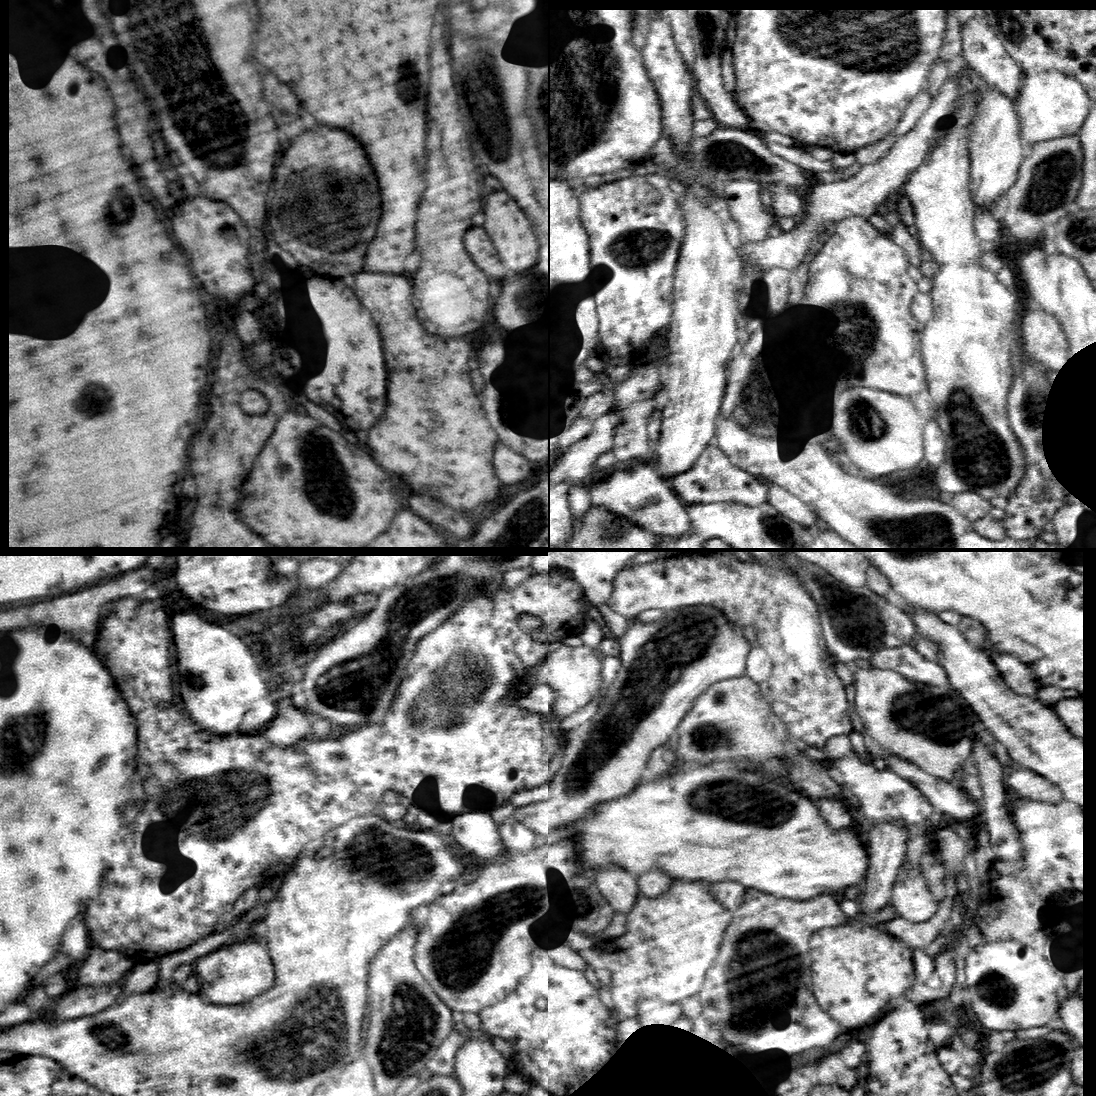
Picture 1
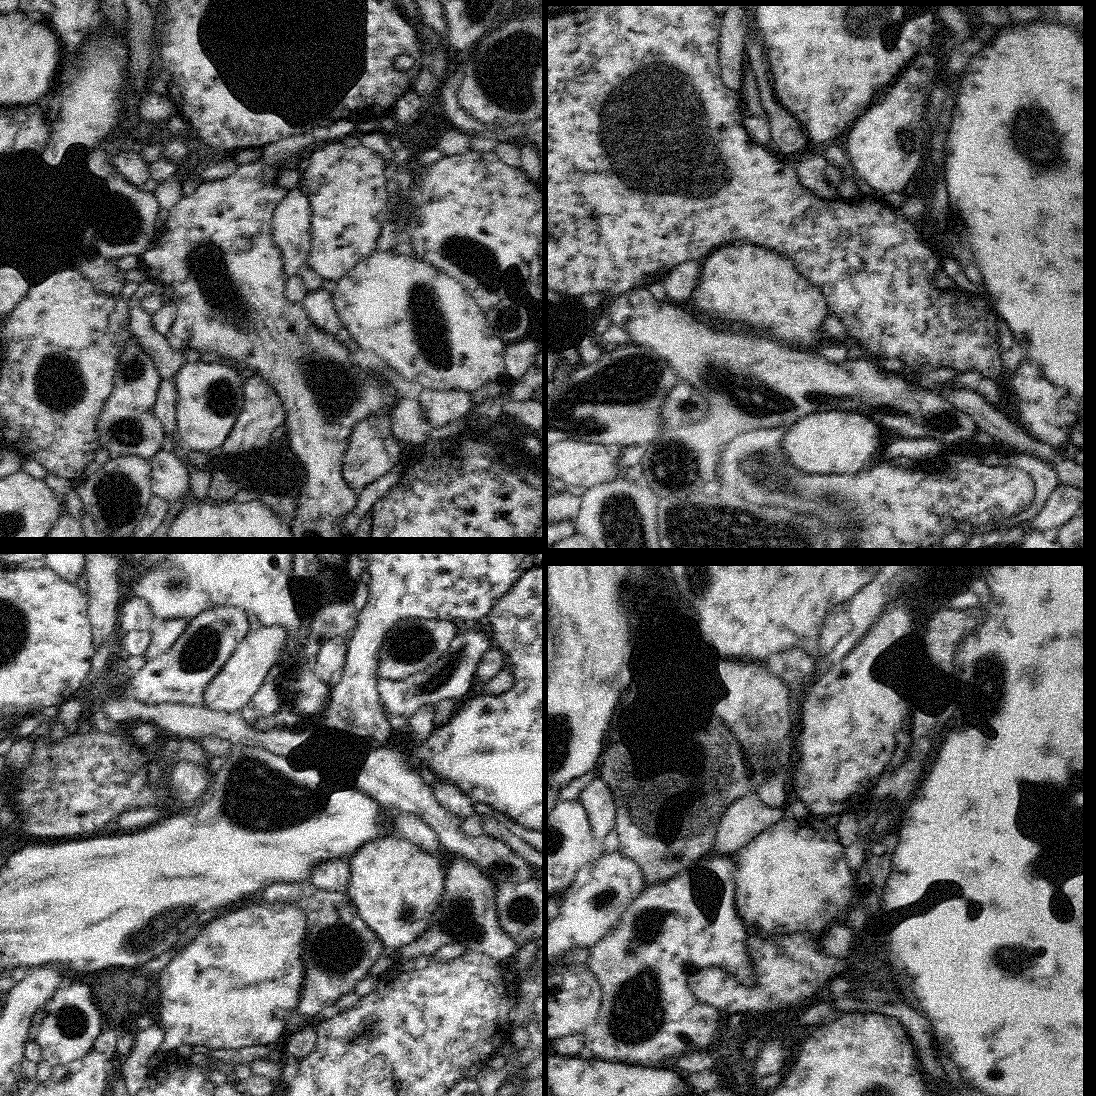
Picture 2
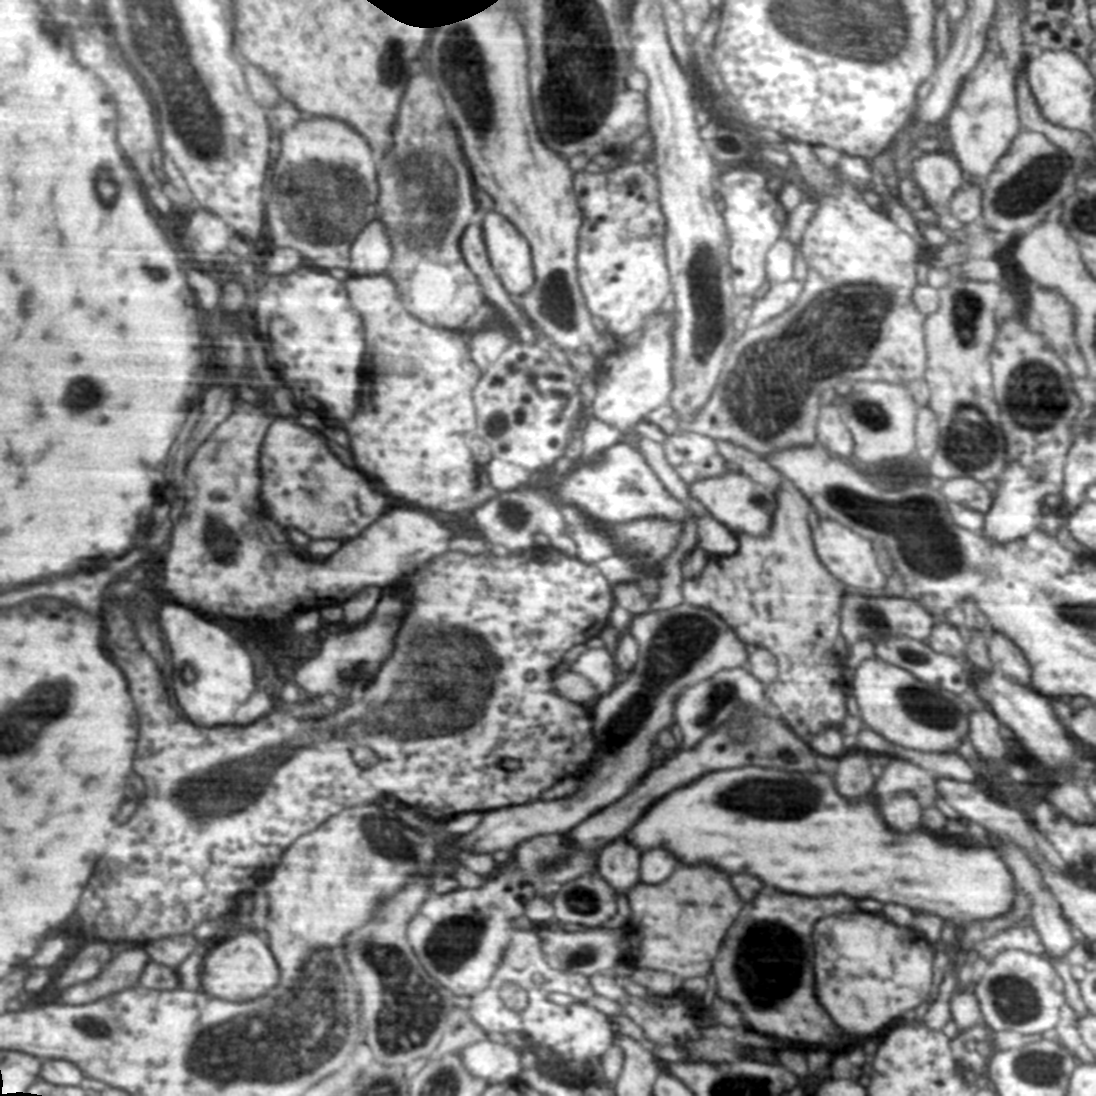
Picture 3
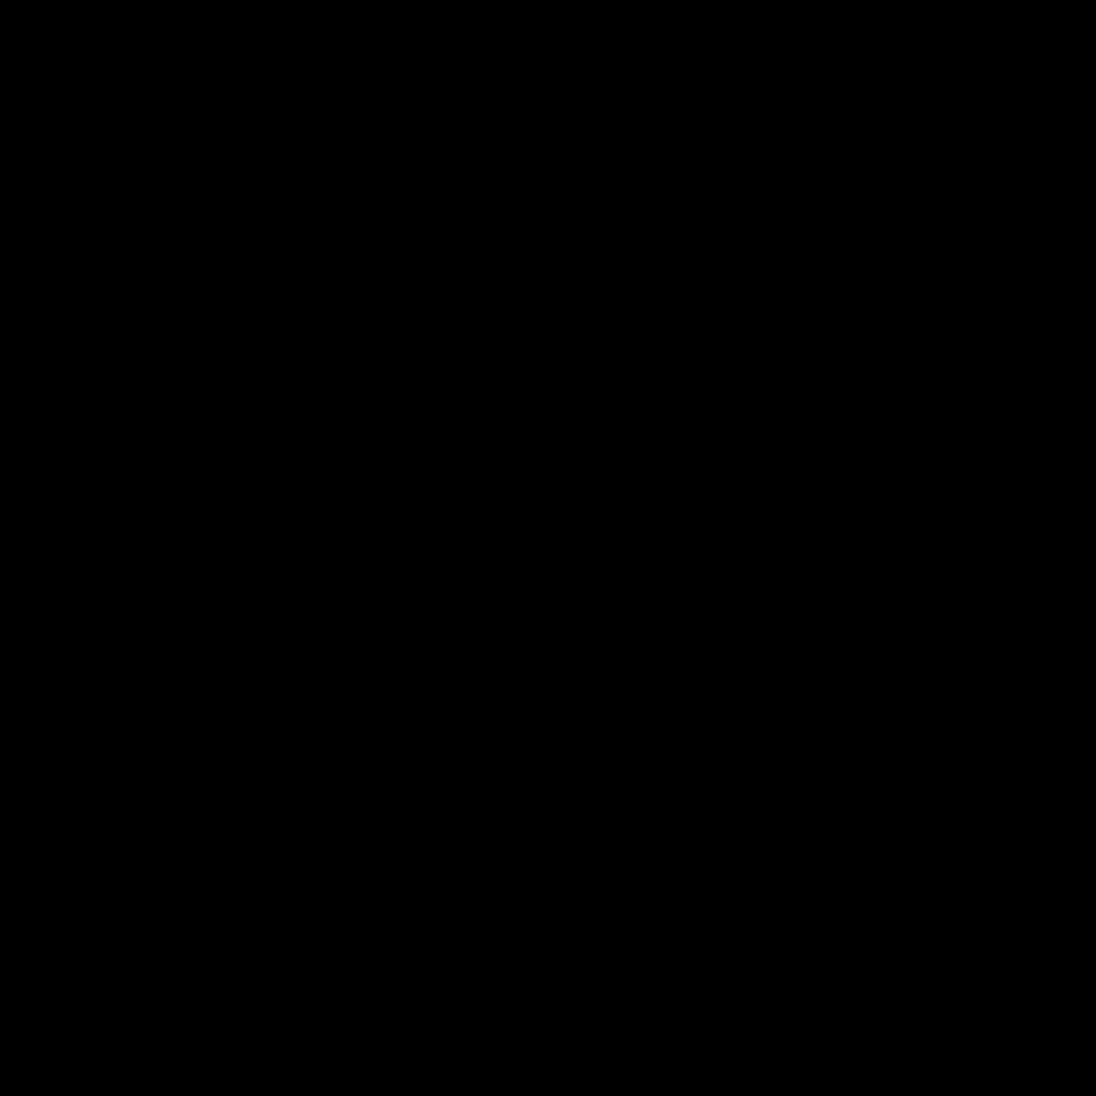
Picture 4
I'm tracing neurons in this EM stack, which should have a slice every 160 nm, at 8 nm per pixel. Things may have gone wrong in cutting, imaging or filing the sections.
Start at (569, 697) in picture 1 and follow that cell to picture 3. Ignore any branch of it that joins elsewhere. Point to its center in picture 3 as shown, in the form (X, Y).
(597, 665)

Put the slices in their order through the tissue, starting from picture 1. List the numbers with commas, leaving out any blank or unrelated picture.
1, 3, 2

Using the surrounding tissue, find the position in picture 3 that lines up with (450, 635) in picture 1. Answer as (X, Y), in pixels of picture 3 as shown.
(450, 628)

